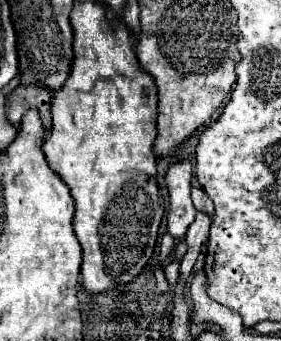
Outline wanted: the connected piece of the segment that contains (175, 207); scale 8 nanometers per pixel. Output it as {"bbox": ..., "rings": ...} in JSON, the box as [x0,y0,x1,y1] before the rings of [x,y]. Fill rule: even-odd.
{"bbox":[165,159,195,239],"rings":[[[189,159],[179,161],[169,165],[165,181],[167,181],[167,189],[169,189],[169,233],[179,239],[185,235],[187,227],[193,223],[195,219],[195,207],[191,203],[189,197],[189,189],[191,189],[191,163]]]}

